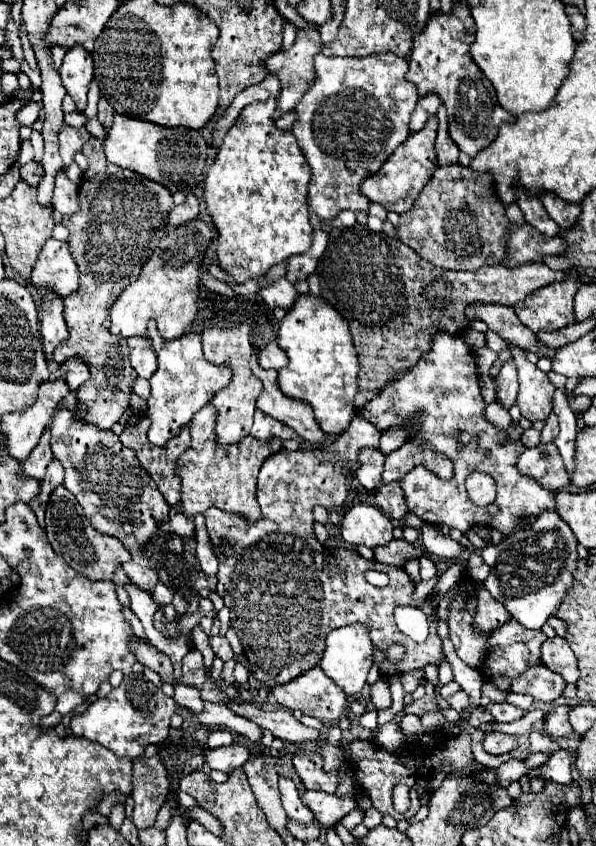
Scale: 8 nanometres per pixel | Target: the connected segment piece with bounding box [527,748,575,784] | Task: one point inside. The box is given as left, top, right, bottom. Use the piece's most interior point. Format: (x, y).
(558, 768)

